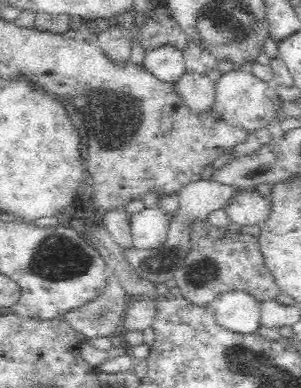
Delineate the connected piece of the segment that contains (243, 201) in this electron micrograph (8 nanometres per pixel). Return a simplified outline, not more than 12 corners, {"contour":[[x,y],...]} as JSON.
{"contour":[[237,193],[225,209],[241,227],[261,225],[273,212],[270,196]]}

